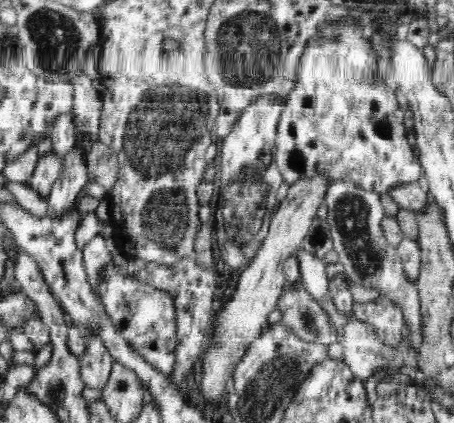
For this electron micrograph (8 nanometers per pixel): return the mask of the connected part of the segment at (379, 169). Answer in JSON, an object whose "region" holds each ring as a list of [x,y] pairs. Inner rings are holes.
{"region":[[[338,19],[338,21],[332,21],[332,23],[322,23],[318,27],[318,33],[314,35],[314,39],[308,39],[303,47],[306,47],[306,49],[302,49],[304,53],[302,53],[302,57],[300,57],[300,61],[297,63],[294,75],[296,87],[292,89],[292,93],[287,92],[288,97],[286,97],[286,103],[283,103],[276,129],[278,137],[276,137],[277,150],[275,151],[275,160],[283,175],[283,181],[291,186],[298,181],[324,176],[327,181],[344,180],[352,182],[366,191],[378,194],[388,191],[389,188],[400,186],[403,183],[418,182],[423,169],[419,159],[414,157],[412,145],[408,143],[406,127],[404,126],[404,111],[400,110],[400,105],[396,100],[396,95],[394,94],[395,87],[388,78],[379,77],[378,61],[380,61],[380,56],[374,52],[369,37],[362,33],[362,27],[358,25],[357,21],[353,21],[353,19]]]}

